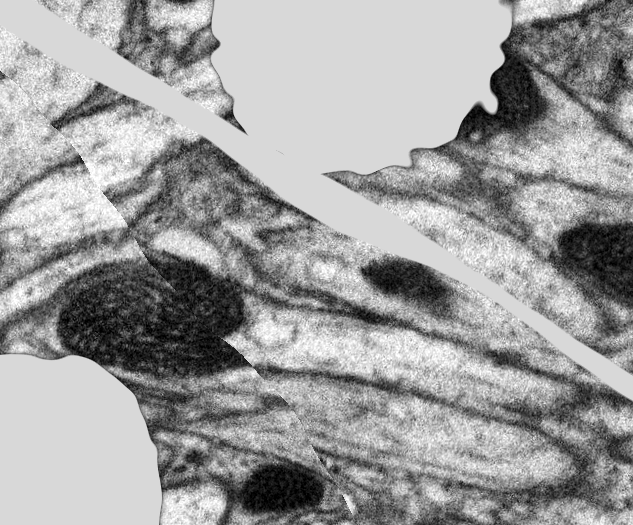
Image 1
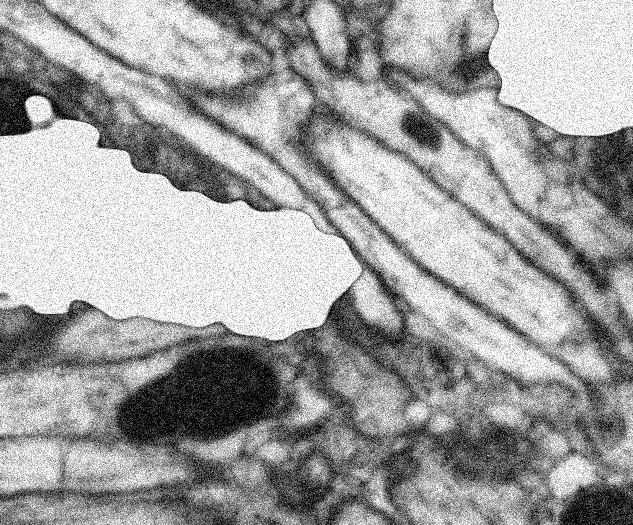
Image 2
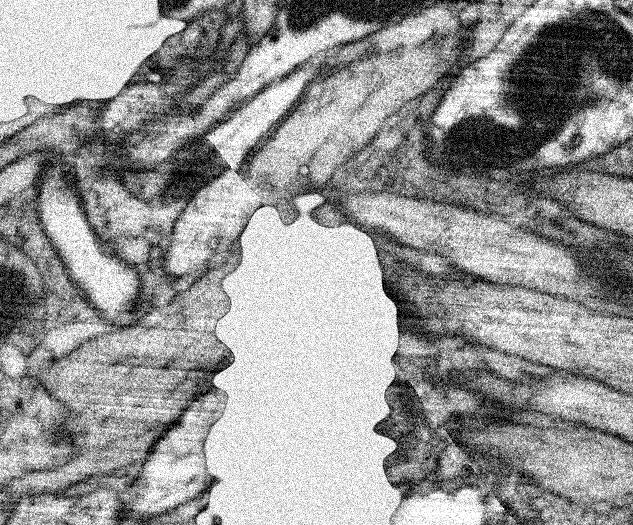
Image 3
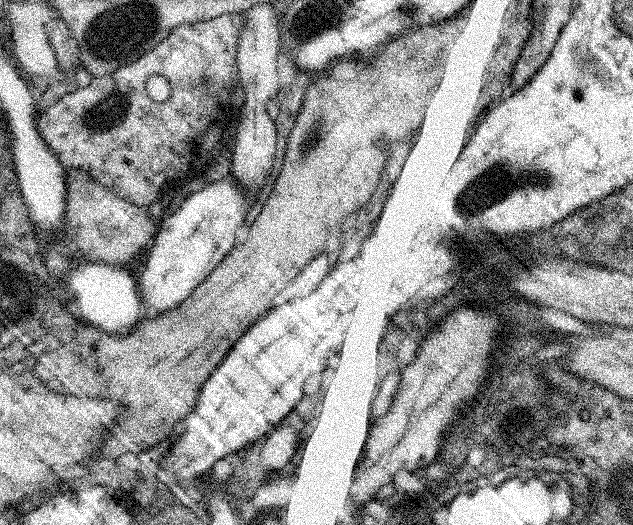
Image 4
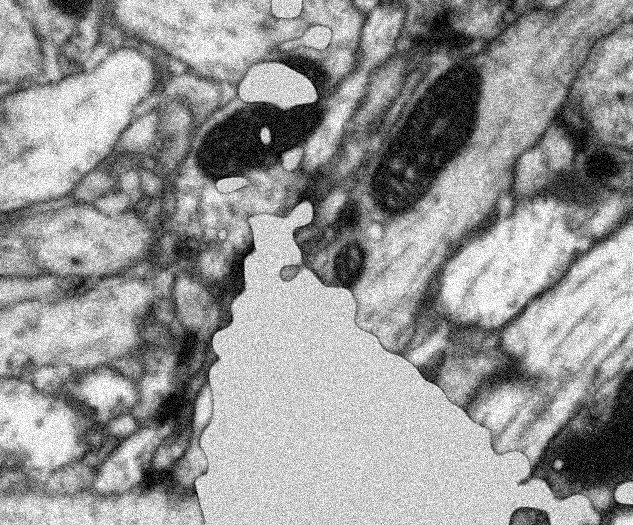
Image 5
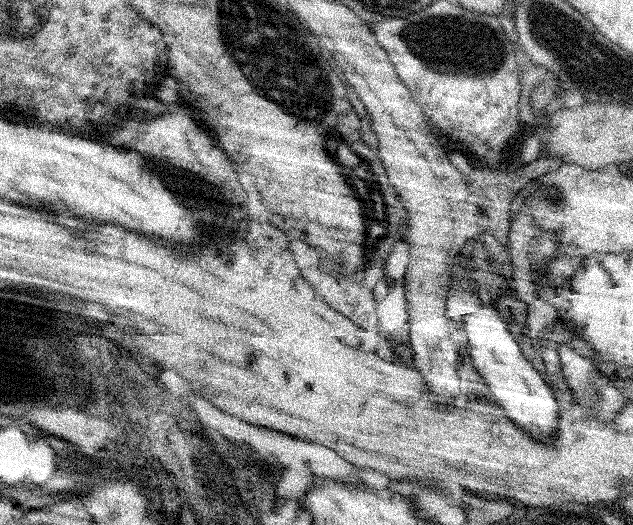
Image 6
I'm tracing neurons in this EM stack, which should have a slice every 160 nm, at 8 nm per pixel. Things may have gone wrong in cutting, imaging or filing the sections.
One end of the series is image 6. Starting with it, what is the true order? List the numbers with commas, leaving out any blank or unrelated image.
6, 5, 4, 3, 2, 1

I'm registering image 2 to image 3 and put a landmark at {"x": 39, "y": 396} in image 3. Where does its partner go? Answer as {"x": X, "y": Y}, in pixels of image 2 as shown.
{"x": 525, "y": 511}

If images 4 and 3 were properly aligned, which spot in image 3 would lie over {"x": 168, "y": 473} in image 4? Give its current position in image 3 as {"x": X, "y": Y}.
{"x": 179, "y": 478}

